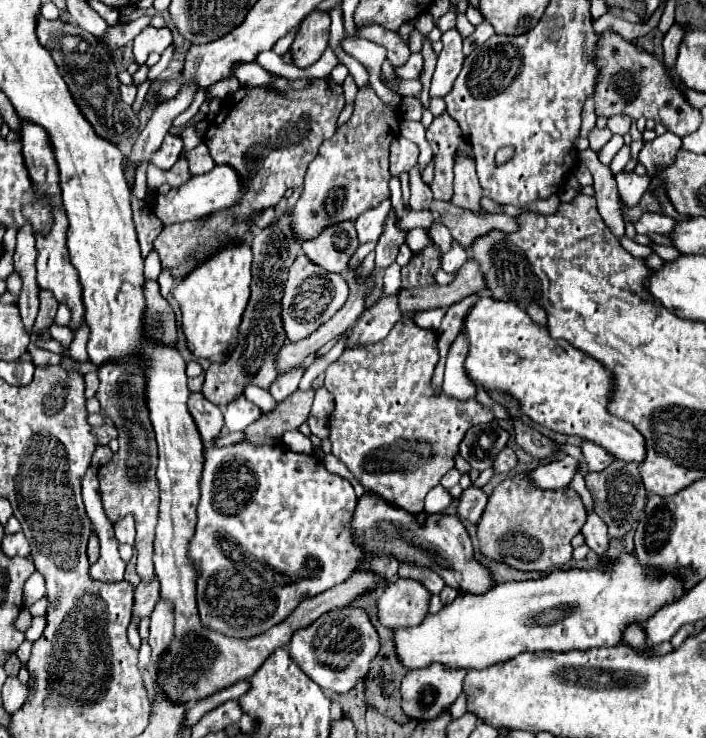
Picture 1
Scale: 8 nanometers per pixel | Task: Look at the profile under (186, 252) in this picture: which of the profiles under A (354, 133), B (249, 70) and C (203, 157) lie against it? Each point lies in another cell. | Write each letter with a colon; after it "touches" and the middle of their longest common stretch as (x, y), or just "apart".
A: touches (315, 156)
B: touches (260, 86)
C: touches (209, 152)

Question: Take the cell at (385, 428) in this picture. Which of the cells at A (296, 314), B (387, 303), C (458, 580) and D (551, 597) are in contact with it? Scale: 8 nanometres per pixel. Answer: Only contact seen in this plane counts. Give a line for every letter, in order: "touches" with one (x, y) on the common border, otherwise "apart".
A: apart
B: touches (378, 340)
C: touches (389, 503)
D: apart

